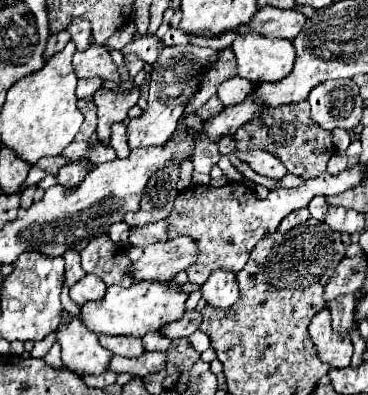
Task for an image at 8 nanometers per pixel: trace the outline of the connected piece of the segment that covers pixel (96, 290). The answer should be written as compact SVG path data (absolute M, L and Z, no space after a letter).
M85 275L81 281L77 281L71 291L69 291L69 297L77 303L77 305L83 305L87 301L95 301L99 297L103 297L107 291L107 285L95 277L95 275Z

